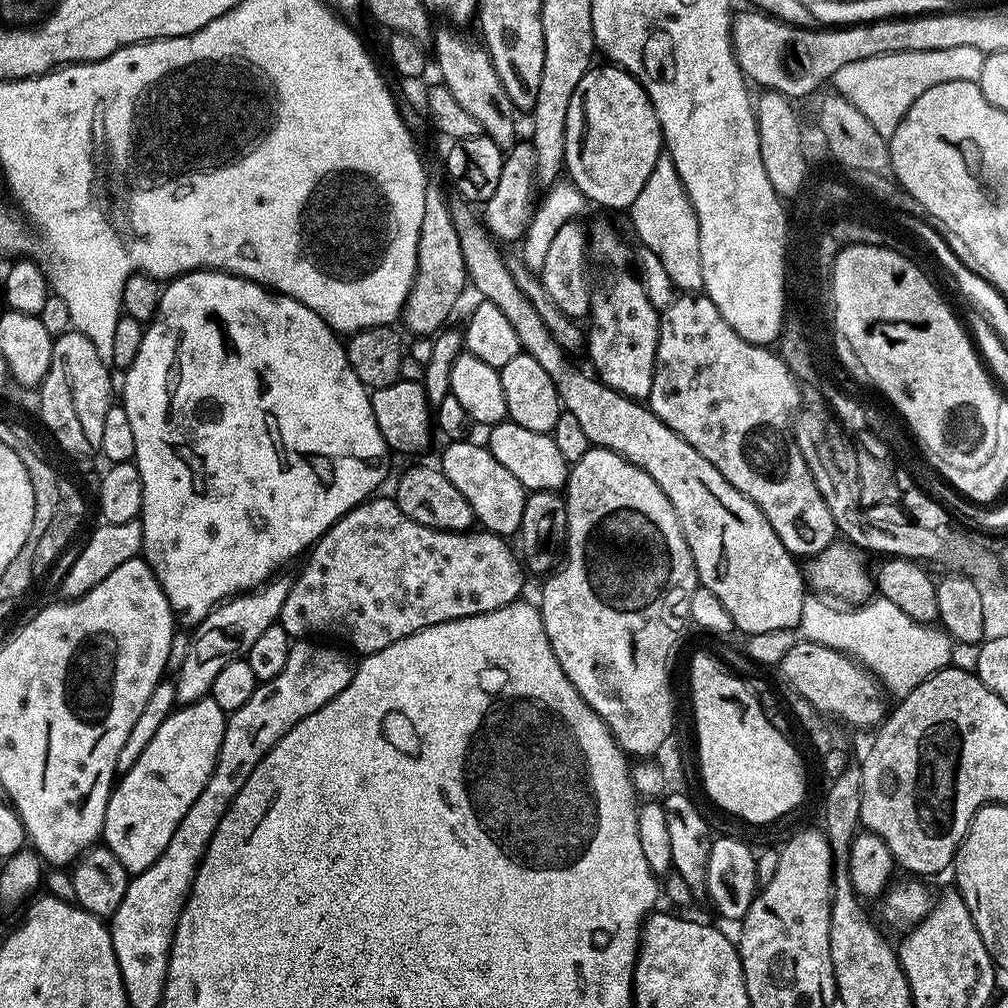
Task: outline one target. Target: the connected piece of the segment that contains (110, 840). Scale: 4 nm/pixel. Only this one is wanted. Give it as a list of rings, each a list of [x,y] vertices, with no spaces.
[[[210,698],[177,707],[168,715],[166,722],[158,726],[154,738],[150,738],[146,750],[142,750],[142,754],[138,757],[138,762],[134,762],[134,766],[130,766],[130,770],[115,781],[106,806],[102,844],[103,847],[109,848],[114,858],[118,858],[118,862],[122,862],[122,866],[130,874],[154,866],[162,850],[170,846],[170,838],[174,838],[178,822],[186,818],[186,810],[194,806],[194,798],[202,794],[202,786],[206,786],[214,770],[227,725],[228,721],[222,706],[218,706],[218,702]]]

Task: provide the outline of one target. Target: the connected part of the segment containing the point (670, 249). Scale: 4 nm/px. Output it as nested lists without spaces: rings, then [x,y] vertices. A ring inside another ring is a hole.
[[[667,158],[660,159],[650,170],[650,178],[646,178],[646,186],[634,198],[630,209],[632,228],[636,231],[639,243],[658,254],[666,274],[670,274],[670,282],[681,293],[696,294],[704,287],[702,282],[702,262],[700,261],[700,235],[698,234],[698,218],[694,214],[694,206],[682,186],[676,173],[674,162]]]

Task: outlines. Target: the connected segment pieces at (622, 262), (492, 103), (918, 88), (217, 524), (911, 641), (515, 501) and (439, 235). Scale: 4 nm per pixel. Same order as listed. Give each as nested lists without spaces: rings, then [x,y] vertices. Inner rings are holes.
[[[596,228],[591,229],[590,239],[588,242],[588,259],[590,261],[590,283],[592,285],[592,293],[590,294],[590,306],[588,311],[590,313],[590,321],[592,325],[587,325],[586,328],[586,353],[592,359],[592,364],[595,375],[604,383],[608,388],[612,388],[615,392],[621,392],[623,396],[628,396],[630,399],[637,402],[647,401],[650,390],[652,389],[652,375],[656,369],[656,347],[658,346],[658,330],[660,329],[660,312],[650,302],[650,298],[646,298],[646,290],[642,286],[637,269],[634,267],[634,252],[628,244],[615,232],[612,228]]]
[[[452,26],[437,27],[434,32],[434,68],[440,71],[439,79],[454,94],[454,99],[467,110],[472,117],[478,118],[481,133],[492,139],[501,148],[507,150],[517,143],[516,116],[518,109],[510,102],[502,82],[498,78],[498,70],[494,70],[494,62],[488,56],[488,49],[483,43],[463,36],[463,31]]]
[[[950,46],[950,50],[895,52],[866,58],[857,66],[842,66],[834,78],[835,91],[846,97],[870,120],[878,134],[890,138],[898,130],[902,118],[938,82],[978,82],[986,53],[974,46]]]
[[[219,270],[185,272],[184,275],[175,276],[174,279],[167,281],[163,285],[156,316],[148,321],[143,331],[144,337],[141,340],[141,346],[138,347],[137,357],[134,358],[132,367],[125,371],[122,376],[124,378],[124,400],[122,400],[122,407],[130,418],[130,427],[134,429],[134,446],[136,447],[134,463],[140,471],[140,477],[142,478],[142,506],[140,507],[140,515],[138,517],[142,526],[142,559],[150,566],[150,570],[154,570],[154,574],[170,602],[175,619],[179,623],[181,620],[184,624],[195,626],[201,624],[212,613],[216,605],[222,604],[226,600],[231,600],[233,596],[241,592],[250,592],[262,584],[267,584],[269,580],[273,579],[283,569],[280,568],[283,564],[290,563],[295,556],[301,555],[300,557],[303,557],[335,520],[342,518],[351,508],[356,508],[359,504],[363,504],[365,500],[369,499],[377,491],[375,488],[383,482],[384,475],[388,472],[390,449],[388,443],[382,438],[382,434],[378,430],[378,422],[374,422],[374,410],[372,409],[372,398],[369,389],[365,388],[364,383],[358,378],[358,374],[354,374],[354,370],[348,361],[348,349],[342,343],[341,337],[328,327],[328,323],[325,320],[318,318],[318,314],[314,314],[314,310],[310,310],[302,302],[298,302],[294,298],[282,296],[279,292],[271,291],[262,284],[256,284],[253,280],[244,279],[243,276],[231,276],[228,272]]]
[[[809,595],[802,606],[799,635],[810,642],[830,646],[859,660],[889,693],[902,698],[914,690],[935,672],[953,663],[954,641],[943,628],[914,622],[894,602],[883,598],[872,598],[867,602],[849,607],[849,612],[823,604],[821,597]]]
[[[467,439],[449,443],[448,449],[440,456],[438,467],[469,502],[481,529],[505,538],[515,537],[523,518],[526,490],[518,478],[514,478],[514,474],[510,474],[510,470],[506,470],[506,466],[502,466],[502,462],[488,452],[483,443],[468,443]]]
[[[432,174],[426,182],[426,210],[422,214],[422,230],[418,232],[416,277],[402,313],[402,324],[416,338],[431,337],[447,325],[444,323],[455,310],[456,303],[464,292],[464,284],[466,288],[469,283],[466,262],[462,258],[462,242],[458,238],[458,230],[454,230],[454,222],[448,209],[449,193],[444,192],[445,181],[441,180]]]

